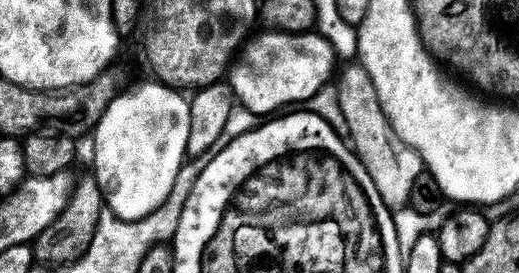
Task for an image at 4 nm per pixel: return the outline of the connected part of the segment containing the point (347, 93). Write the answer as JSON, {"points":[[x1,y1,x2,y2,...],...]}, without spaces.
{"points":[[363,64,355,65,345,68,344,79,340,82,340,114,348,125,347,137,366,172,370,172,382,200,389,210,399,212,403,206,407,207,411,203,414,184,425,173,426,167,419,152,411,150,388,123,374,88,374,80,370,80,370,72,366,72]]}

